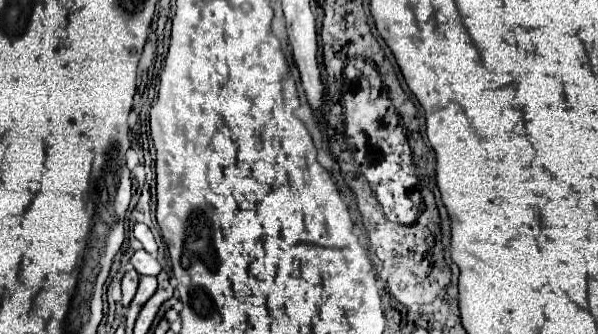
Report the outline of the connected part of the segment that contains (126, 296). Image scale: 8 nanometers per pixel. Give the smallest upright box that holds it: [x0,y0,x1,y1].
[121,270,139,308]

